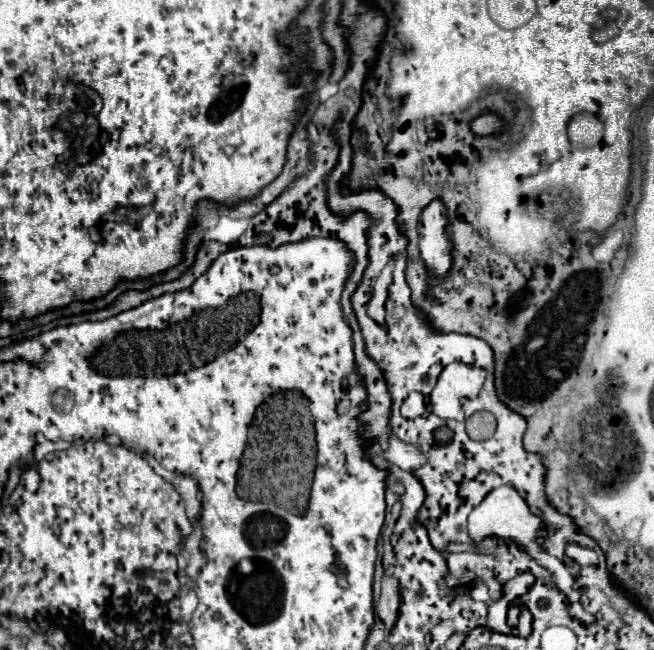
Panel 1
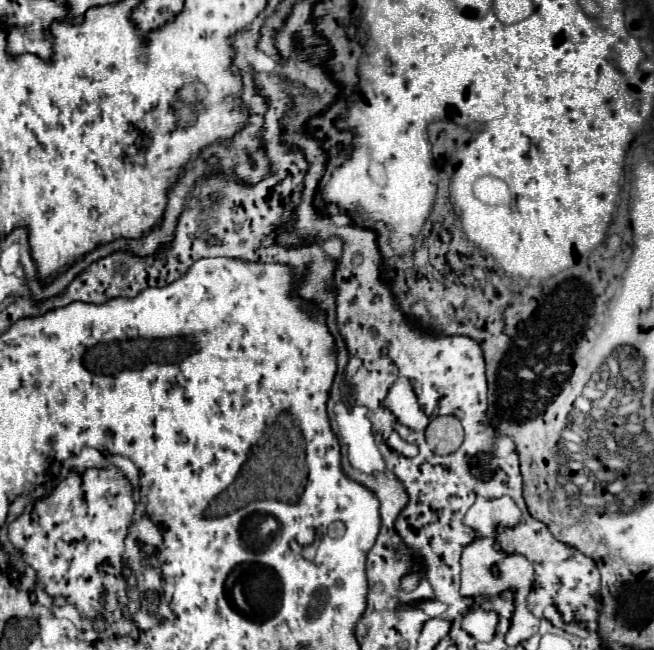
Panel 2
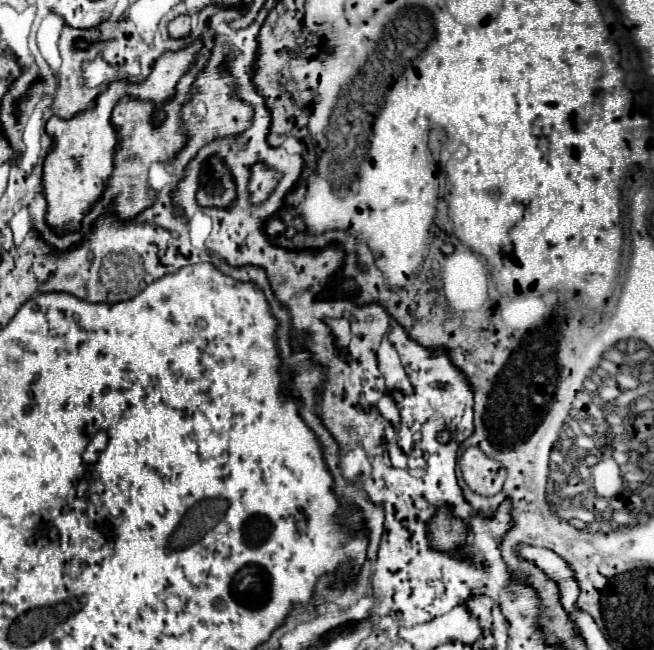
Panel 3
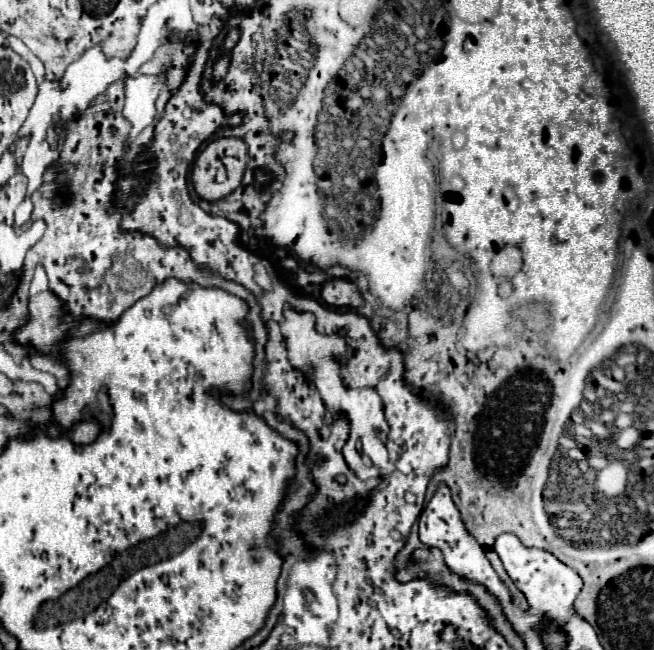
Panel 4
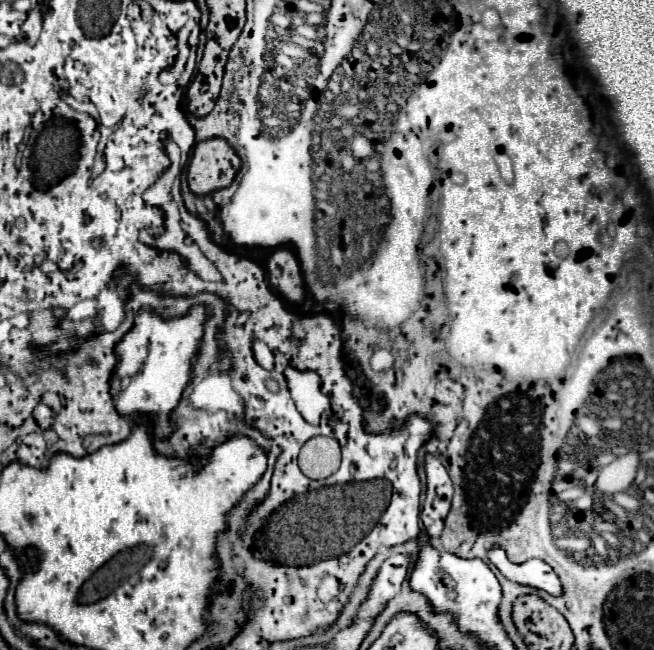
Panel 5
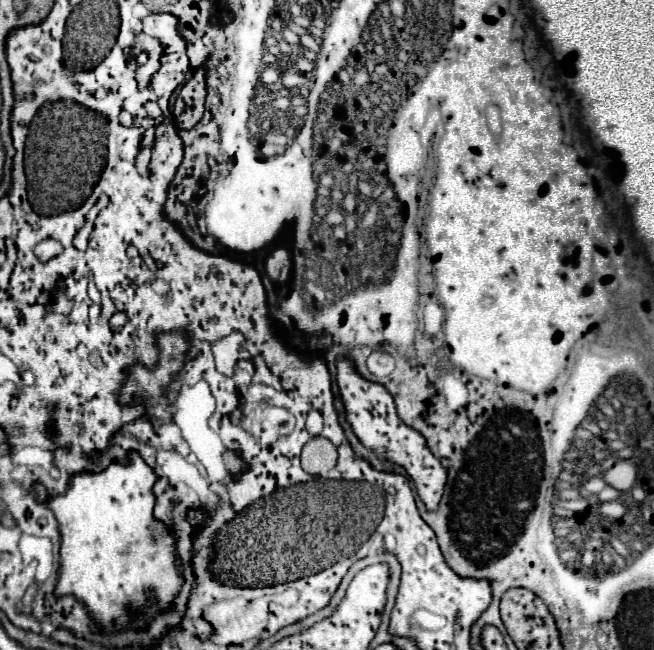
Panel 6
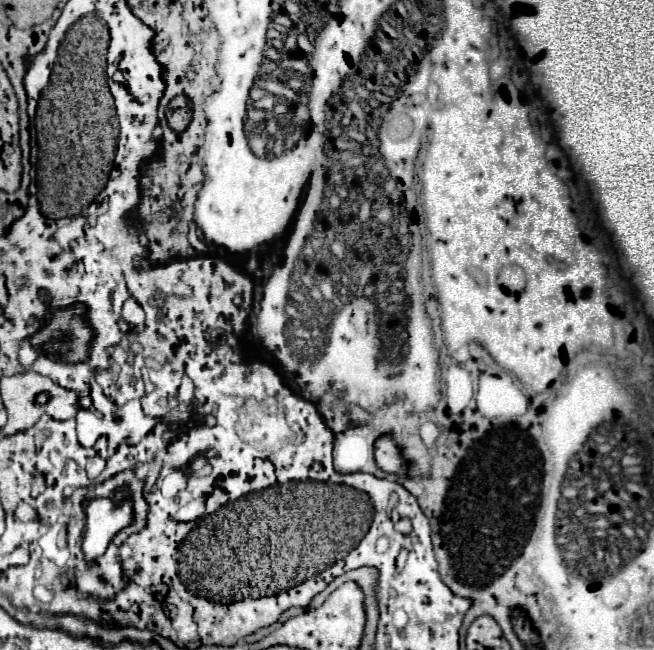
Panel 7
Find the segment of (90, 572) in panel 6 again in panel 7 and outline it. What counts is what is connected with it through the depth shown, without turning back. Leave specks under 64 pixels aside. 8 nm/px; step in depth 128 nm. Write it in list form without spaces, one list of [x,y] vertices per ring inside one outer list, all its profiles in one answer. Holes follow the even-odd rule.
[[[120,486],[108,498],[82,500],[82,510],[86,516],[82,550],[88,562],[102,556],[114,536],[134,522],[132,496],[128,486]]]

